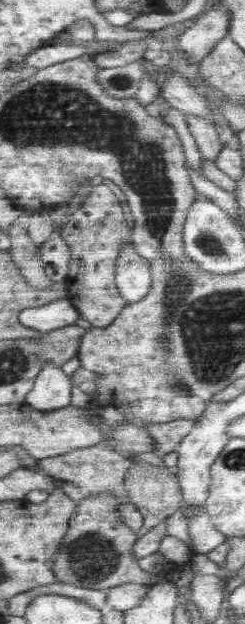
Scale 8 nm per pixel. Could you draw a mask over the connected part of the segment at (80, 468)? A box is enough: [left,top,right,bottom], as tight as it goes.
[36,443,135,504]

